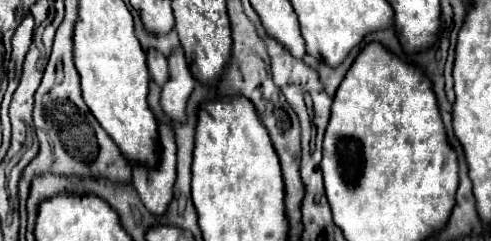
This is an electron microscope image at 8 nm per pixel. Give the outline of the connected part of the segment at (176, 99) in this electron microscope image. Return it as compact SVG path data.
M177 45L169 57L169 79L161 87L161 109L171 121L185 121L185 105L195 87L195 79L183 57L181 45Z

